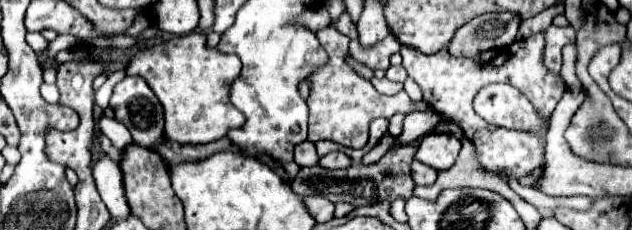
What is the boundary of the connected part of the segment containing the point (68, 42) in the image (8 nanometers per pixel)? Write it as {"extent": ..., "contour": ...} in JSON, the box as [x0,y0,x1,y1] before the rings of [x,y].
{"extent":[45,35,77,58],"contour":[[[58,35],[55,40],[49,42],[45,54],[51,58],[65,49],[71,49],[77,46],[77,40],[71,35]]]}

